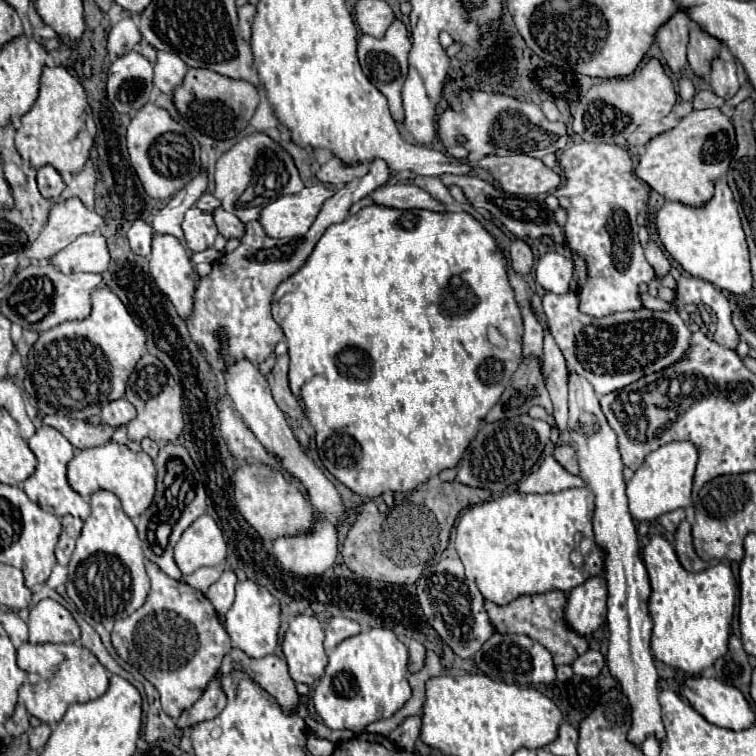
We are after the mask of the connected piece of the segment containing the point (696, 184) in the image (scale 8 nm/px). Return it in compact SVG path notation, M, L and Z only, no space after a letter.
M694 109L676 127L648 141L646 153L640 157L634 173L662 197L698 207L712 197L712 183L728 171L734 153L736 139L732 121L720 109Z

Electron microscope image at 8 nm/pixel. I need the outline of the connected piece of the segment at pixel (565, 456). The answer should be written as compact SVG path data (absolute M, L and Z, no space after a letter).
M560 445L556 447L554 451L554 459L572 475L578 475L580 469L578 469L578 461L576 461L576 451L572 445Z

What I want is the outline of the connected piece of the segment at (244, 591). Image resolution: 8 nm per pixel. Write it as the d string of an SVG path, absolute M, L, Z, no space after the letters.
M238 581L236 599L226 613L226 631L236 647L240 647L248 657L266 657L278 647L280 631L280 601L256 581Z

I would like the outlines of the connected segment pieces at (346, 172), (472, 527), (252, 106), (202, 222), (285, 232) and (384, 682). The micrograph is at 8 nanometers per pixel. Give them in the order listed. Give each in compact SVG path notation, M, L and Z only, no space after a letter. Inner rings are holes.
M332 157L330 161L326 161L320 171L316 173L316 177L322 181L322 183L330 183L330 185L344 185L348 181L352 181L354 177L360 177L360 175L366 175L368 173L368 167L366 165L356 165L356 167L348 167L344 165L338 157Z
M574 487L546 495L526 495L514 491L488 503L468 507L458 521L454 547L460 561L466 567L468 579L472 579L478 585L484 599L490 599L496 605L506 605L522 595L548 593L554 589L568 593L570 589L582 585L590 577L600 577L604 573L604 551L594 541L592 513L594 499L588 487ZM576 549L584 557L584 569L576 569L570 563L570 555Z
M190 67L182 85L172 91L172 101L180 117L184 117L190 127L212 139L234 139L250 123L258 107L260 95L258 89L248 81L236 81L210 69Z
M192 207L186 211L182 231L184 231L186 247L194 253L212 247L214 239L218 235L216 225L214 225L214 217L208 213L202 213L198 207Z
M314 183L296 195L282 195L280 199L262 207L258 221L268 237L302 237L314 223L322 203L328 197L332 197L332 191L322 183Z
M382 627L362 631L360 635L346 639L330 651L328 667L312 693L314 709L326 727L350 729L358 735L372 721L392 717L410 699L406 667L408 649L394 635L394 631Z

